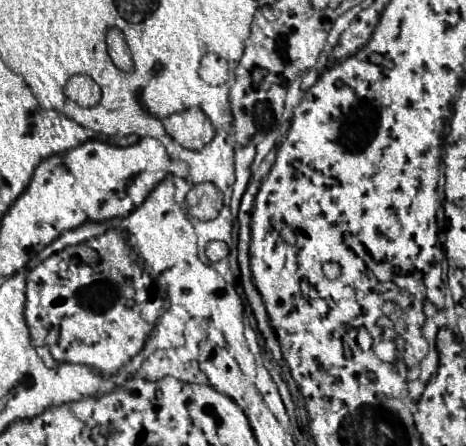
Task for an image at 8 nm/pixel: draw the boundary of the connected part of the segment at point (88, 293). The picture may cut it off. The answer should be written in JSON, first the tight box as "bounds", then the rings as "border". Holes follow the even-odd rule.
{"bounds":[26,229,164,377],"border":[[[108,229],[104,235],[94,237],[88,245],[96,253],[96,261],[84,261],[80,257],[80,247],[66,247],[60,253],[50,255],[46,261],[38,263],[26,277],[26,325],[30,329],[30,339],[34,347],[48,347],[52,357],[60,363],[80,363],[94,365],[102,377],[112,377],[118,373],[126,361],[142,351],[146,339],[150,337],[160,309],[164,305],[164,291],[154,283],[144,265],[138,261],[136,253],[126,241],[126,233],[118,229]],[[56,329],[56,341],[50,343],[48,335]]]}

